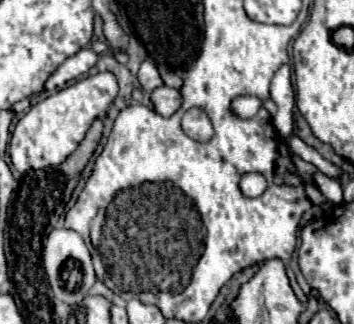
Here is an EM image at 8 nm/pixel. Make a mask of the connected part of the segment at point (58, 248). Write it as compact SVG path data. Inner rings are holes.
M52 230L44 240L42 264L48 276L48 282L60 284L60 272L68 258L74 260L90 260L90 252L84 246L82 238L74 230ZM82 244L82 246L80 246Z

